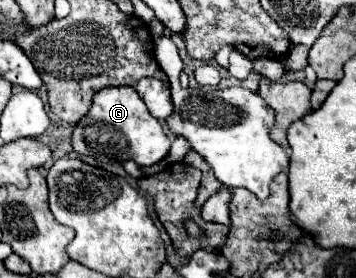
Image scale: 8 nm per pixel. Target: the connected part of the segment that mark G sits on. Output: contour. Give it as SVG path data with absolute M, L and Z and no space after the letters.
M130 86L102 88L94 96L94 104L72 134L72 146L82 156L94 156L98 162L124 162L134 160L138 166L152 166L168 156L172 142L168 140L162 124L148 112L138 92Z

